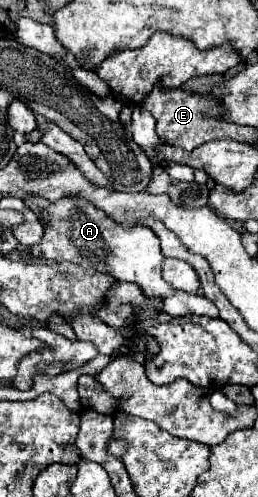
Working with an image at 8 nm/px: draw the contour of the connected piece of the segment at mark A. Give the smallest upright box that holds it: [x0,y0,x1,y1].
[25,197,175,299]

